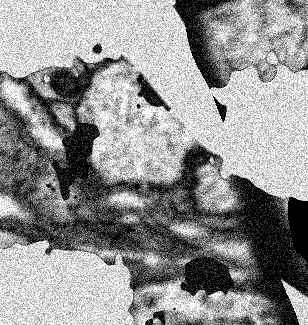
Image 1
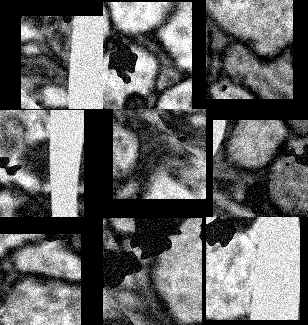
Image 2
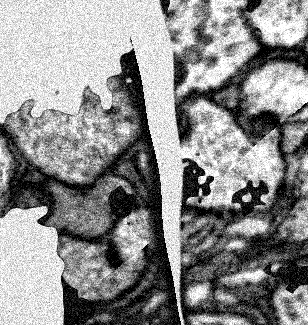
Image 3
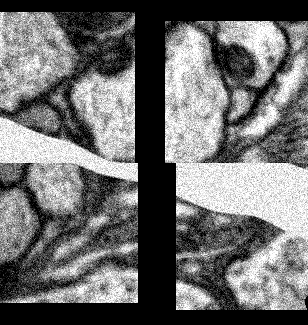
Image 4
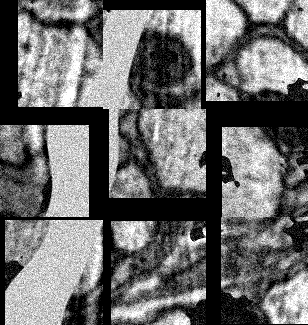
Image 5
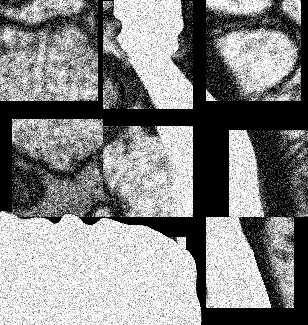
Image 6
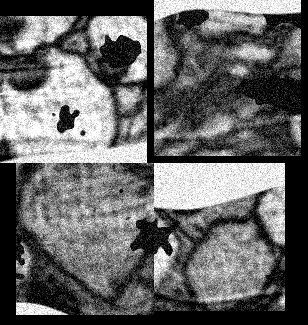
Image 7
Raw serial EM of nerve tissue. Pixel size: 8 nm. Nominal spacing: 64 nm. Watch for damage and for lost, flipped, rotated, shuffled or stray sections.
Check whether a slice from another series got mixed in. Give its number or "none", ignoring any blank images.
none

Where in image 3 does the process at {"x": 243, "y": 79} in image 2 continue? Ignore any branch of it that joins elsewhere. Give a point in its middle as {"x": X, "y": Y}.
{"x": 90, "y": 212}

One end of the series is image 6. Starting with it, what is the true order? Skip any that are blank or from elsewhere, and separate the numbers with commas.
6, 7, 2, 3, 1, 4, 5

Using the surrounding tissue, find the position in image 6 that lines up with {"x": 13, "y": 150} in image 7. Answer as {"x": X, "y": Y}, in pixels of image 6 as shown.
{"x": 125, "y": 199}

